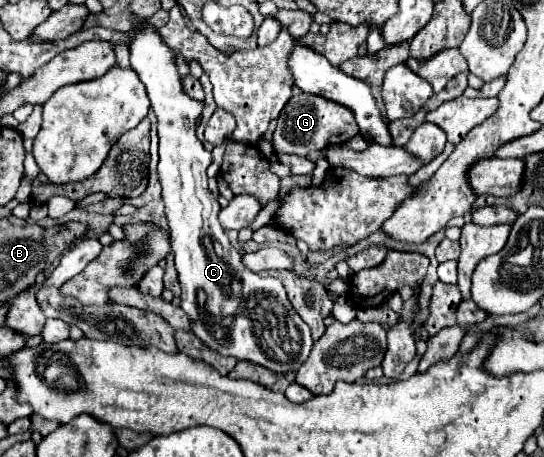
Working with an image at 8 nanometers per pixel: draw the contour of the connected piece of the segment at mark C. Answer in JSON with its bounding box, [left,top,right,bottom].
[130,23,312,375]

